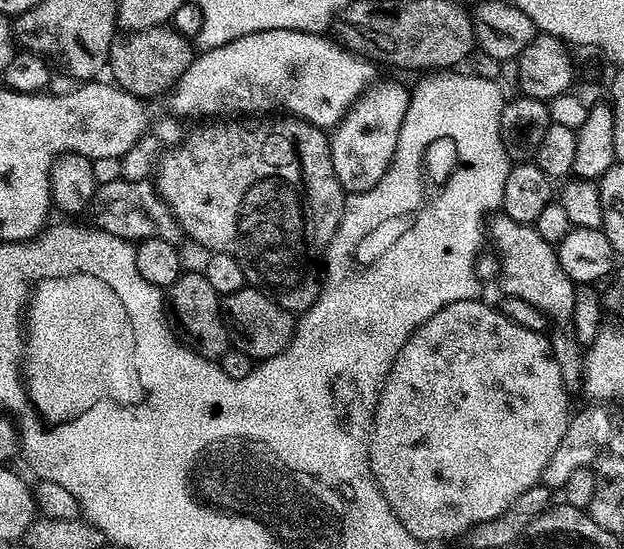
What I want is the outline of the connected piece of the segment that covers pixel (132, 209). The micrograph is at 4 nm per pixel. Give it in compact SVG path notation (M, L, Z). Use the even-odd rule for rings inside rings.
M122 178L111 182L105 192L107 194L99 193L88 206L89 221L99 230L112 232L112 236L120 236L135 244L143 242L146 238L159 238L177 243L183 237L181 226L174 219L173 212L166 206L153 181L133 182Z

